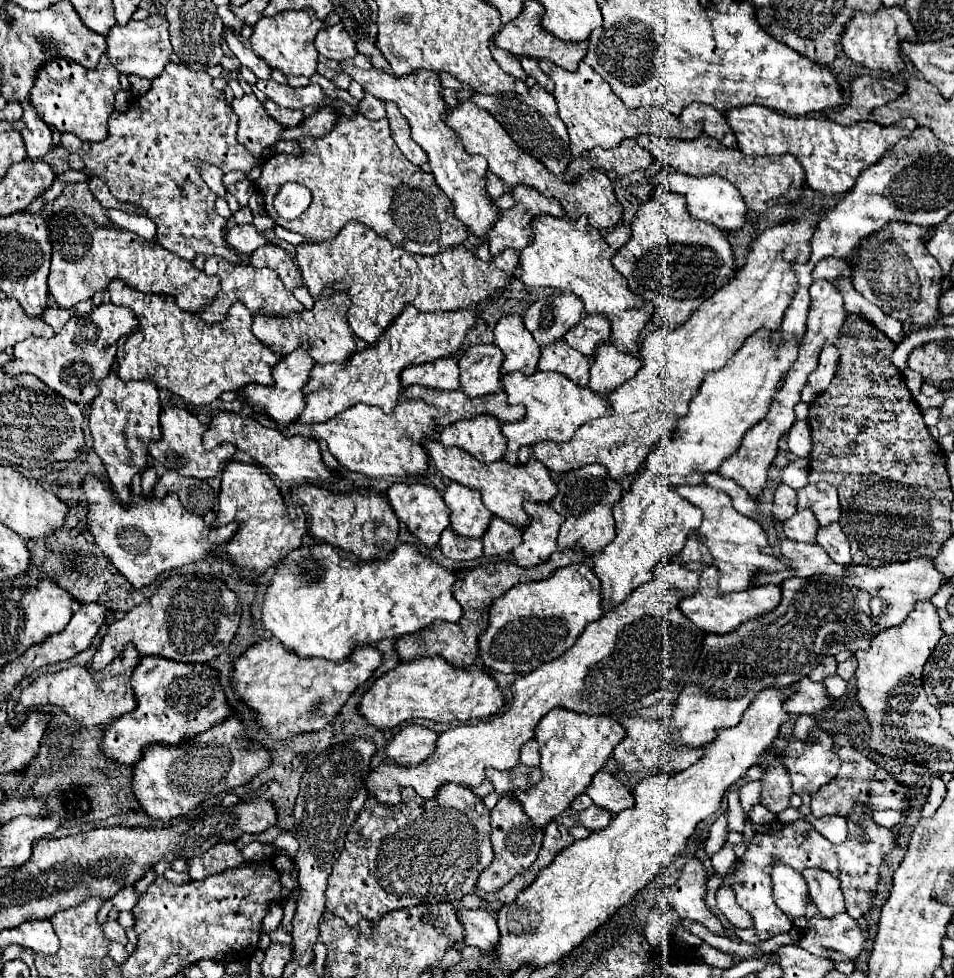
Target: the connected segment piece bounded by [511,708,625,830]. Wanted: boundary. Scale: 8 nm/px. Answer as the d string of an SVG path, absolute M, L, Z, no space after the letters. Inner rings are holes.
M563 708L551 710L535 728L535 740L541 752L539 768L543 772L543 778L539 784L527 790L517 790L511 796L521 804L529 820L535 822L539 830L545 830L545 824L561 816L569 808L569 804L579 794L585 792L593 776L605 766L613 748L623 738L625 738L623 726L611 718L573 714Z

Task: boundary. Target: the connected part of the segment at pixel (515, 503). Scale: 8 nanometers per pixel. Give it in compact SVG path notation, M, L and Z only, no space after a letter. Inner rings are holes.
M425 442L425 450L429 452L431 460L435 462L435 468L441 470L443 476L447 476L453 482L465 484L469 488L475 488L483 496L483 504L493 512L493 516L509 522L511 526L525 528L529 524L529 516L523 510L523 502L551 502L557 496L557 486L551 482L551 472L547 466L543 466L537 460L529 460L521 466L511 466L505 460L483 464L475 460L471 454L457 446L445 446L441 442Z

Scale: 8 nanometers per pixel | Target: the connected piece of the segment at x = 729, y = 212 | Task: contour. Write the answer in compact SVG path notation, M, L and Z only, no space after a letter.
M669 172L669 174L657 174L651 178L651 184L667 184L673 192L679 192L681 196L685 196L687 200L687 210L695 220L701 222L709 222L715 228L719 228L721 232L735 232L743 226L745 216L747 216L747 206L741 198L741 194L737 194L737 188L731 186L731 182L727 182L725 178L717 178L717 176L705 176L705 178L693 178L689 174L681 174L681 172Z

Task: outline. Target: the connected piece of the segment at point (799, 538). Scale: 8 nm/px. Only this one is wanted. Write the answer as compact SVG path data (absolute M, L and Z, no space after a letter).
M799 510L795 516L791 516L783 524L785 536L789 540L795 540L795 542L813 542L813 544L817 544L817 540L815 540L817 530L819 530L819 522L817 522L817 518L811 510Z

